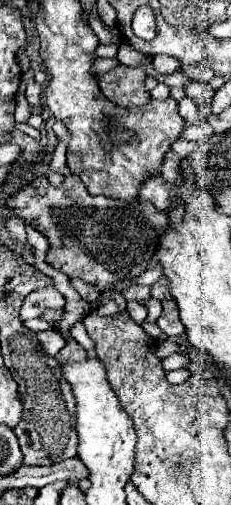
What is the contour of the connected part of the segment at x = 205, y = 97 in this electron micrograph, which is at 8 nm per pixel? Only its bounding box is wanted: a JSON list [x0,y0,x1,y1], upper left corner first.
[185,81,215,120]

